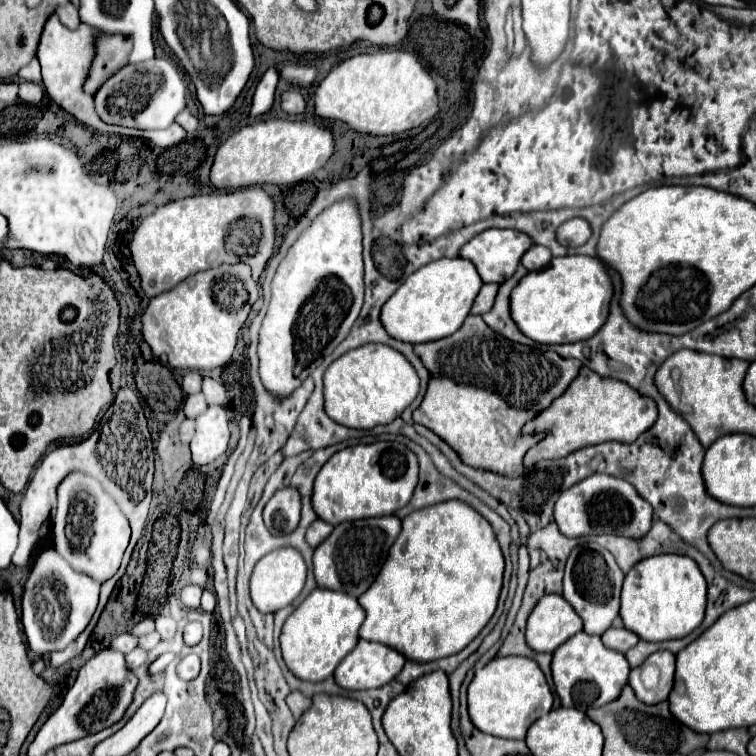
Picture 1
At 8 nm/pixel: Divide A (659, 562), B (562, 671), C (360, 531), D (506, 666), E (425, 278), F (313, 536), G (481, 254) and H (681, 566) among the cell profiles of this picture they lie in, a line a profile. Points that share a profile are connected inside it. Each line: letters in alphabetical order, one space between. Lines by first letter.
A H
B
C
D
E
F
G

